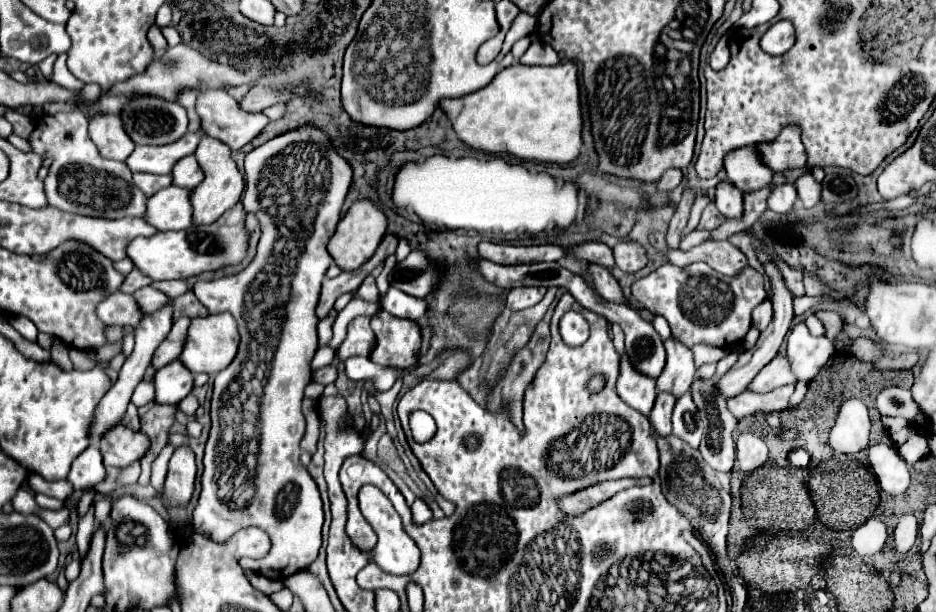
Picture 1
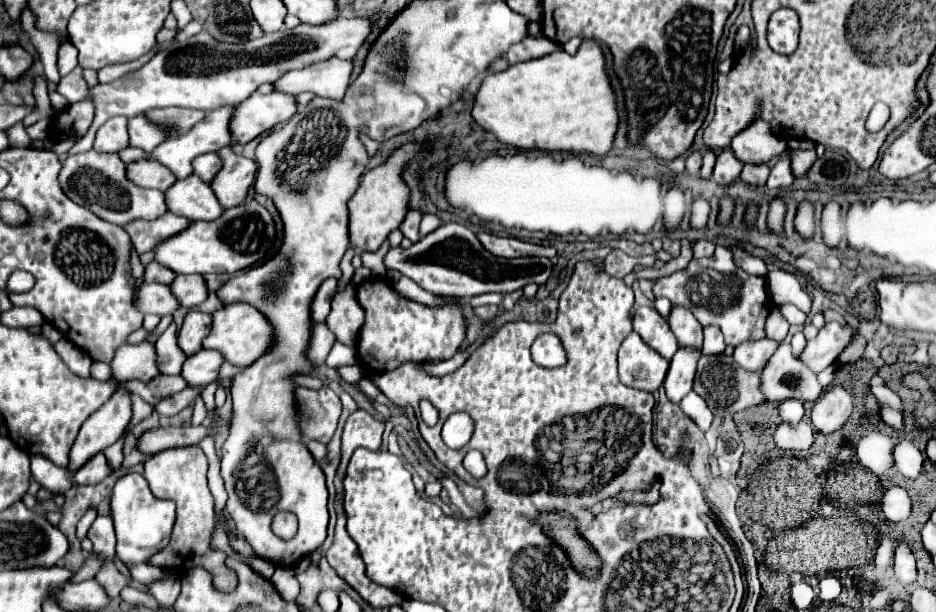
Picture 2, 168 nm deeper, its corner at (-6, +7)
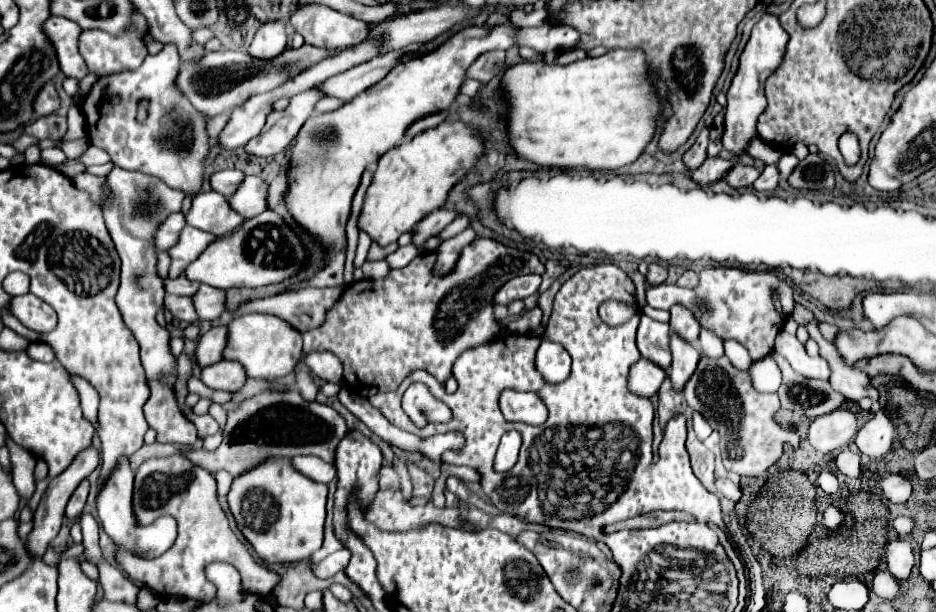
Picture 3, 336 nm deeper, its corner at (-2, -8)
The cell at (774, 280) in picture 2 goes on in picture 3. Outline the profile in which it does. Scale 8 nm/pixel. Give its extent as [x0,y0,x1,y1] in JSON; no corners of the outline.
[807,324,871,400]

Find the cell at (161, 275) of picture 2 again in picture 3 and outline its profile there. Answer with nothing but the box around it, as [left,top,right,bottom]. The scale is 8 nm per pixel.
[165,276,199,296]

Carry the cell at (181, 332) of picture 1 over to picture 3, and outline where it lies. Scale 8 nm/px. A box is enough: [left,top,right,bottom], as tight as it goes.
[197,326,227,366]

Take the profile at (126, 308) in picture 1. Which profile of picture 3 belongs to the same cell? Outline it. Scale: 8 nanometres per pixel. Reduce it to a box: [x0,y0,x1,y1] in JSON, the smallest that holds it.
[165,294,199,322]

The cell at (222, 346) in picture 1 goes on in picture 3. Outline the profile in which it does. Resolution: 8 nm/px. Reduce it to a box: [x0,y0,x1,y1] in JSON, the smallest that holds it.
[223,314,303,380]

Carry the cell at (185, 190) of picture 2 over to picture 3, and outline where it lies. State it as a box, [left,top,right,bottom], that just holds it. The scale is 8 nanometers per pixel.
[185,192,245,236]

